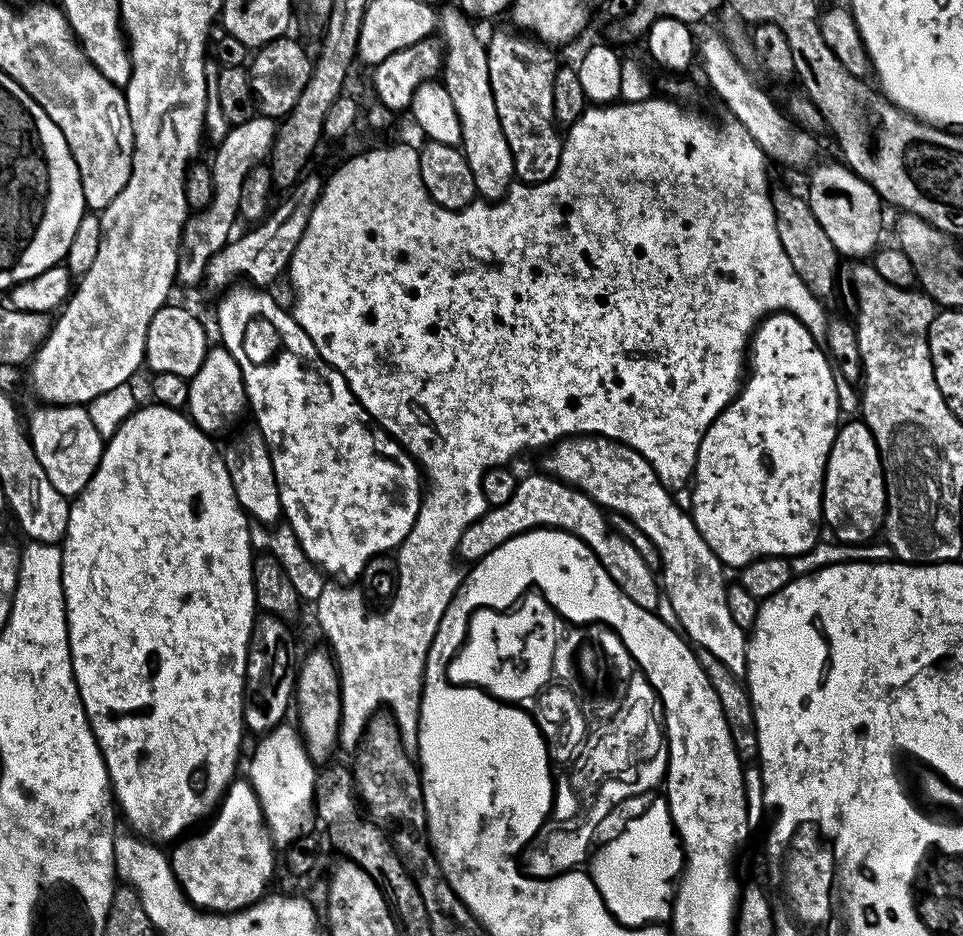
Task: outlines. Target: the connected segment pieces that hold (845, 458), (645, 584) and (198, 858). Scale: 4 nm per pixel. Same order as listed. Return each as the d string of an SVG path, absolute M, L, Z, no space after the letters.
M856 418L841 423L834 446L829 452L828 467L824 470L824 507L822 516L825 521L840 520L844 529L840 536L847 542L861 541L864 532L860 528L872 528L886 516L889 497L886 495L882 462L875 436L864 423Z
M547 475L532 476L529 480L519 481L516 493L504 504L485 511L480 519L475 520L462 534L458 549L459 559L475 562L481 560L488 552L504 544L511 536L517 536L520 532L529 531L537 527L543 516L557 516L560 520L569 520L580 539L588 543L596 557L600 559L608 570L614 573L619 583L626 589L633 599L633 605L637 609L655 609L655 604L662 600L662 588L658 583L658 576L652 573L648 564L636 564L628 568L628 556L636 552L636 548L611 524L609 513L601 508L587 492L582 492L568 484Z
M233 779L211 820L212 825L201 836L174 849L172 856L170 852L170 871L176 883L196 906L212 904L219 896L228 896L229 909L232 910L256 903L269 891L268 883L276 868L278 848L264 815L264 807L247 779Z

